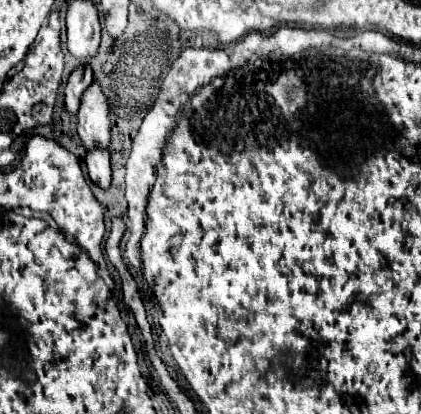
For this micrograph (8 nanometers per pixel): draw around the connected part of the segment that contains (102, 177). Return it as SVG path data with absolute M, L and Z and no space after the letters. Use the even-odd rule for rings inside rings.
M94 147L94 151L86 153L86 167L92 183L102 189L110 187L110 153L102 151L102 147Z

